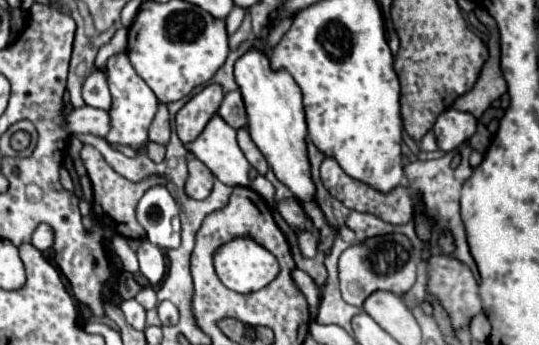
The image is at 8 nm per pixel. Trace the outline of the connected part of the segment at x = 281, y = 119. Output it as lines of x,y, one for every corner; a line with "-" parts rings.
247,52
237,60
235,80
245,100
245,108
249,116
247,128
249,128
251,140
267,158
277,180
283,182
293,192
293,196
301,202
305,216
313,222
313,226
317,226
317,232
319,232
317,250
321,254
329,254
337,232
333,230
333,226
329,226
329,222
325,222
325,214
317,210
315,182
311,178
311,164
307,156
307,124
305,124
299,86
287,72
273,72
269,66
269,58
261,52

